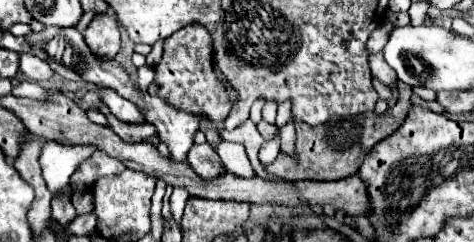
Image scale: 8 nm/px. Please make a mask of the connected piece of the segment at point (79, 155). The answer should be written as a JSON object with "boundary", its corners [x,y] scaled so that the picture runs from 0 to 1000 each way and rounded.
{"boundary":[[[93,583],[89,640],[84,640],[84,690],[89,690],[89,723],[93,723],[93,748],[105,798],[152,806],[148,723],[198,624],[203,607],[194,599],[131,599],[118,583]]]}

